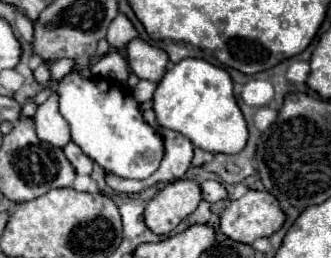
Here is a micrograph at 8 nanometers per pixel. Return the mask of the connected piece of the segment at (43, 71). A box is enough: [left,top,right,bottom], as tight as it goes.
[34,61,52,85]

